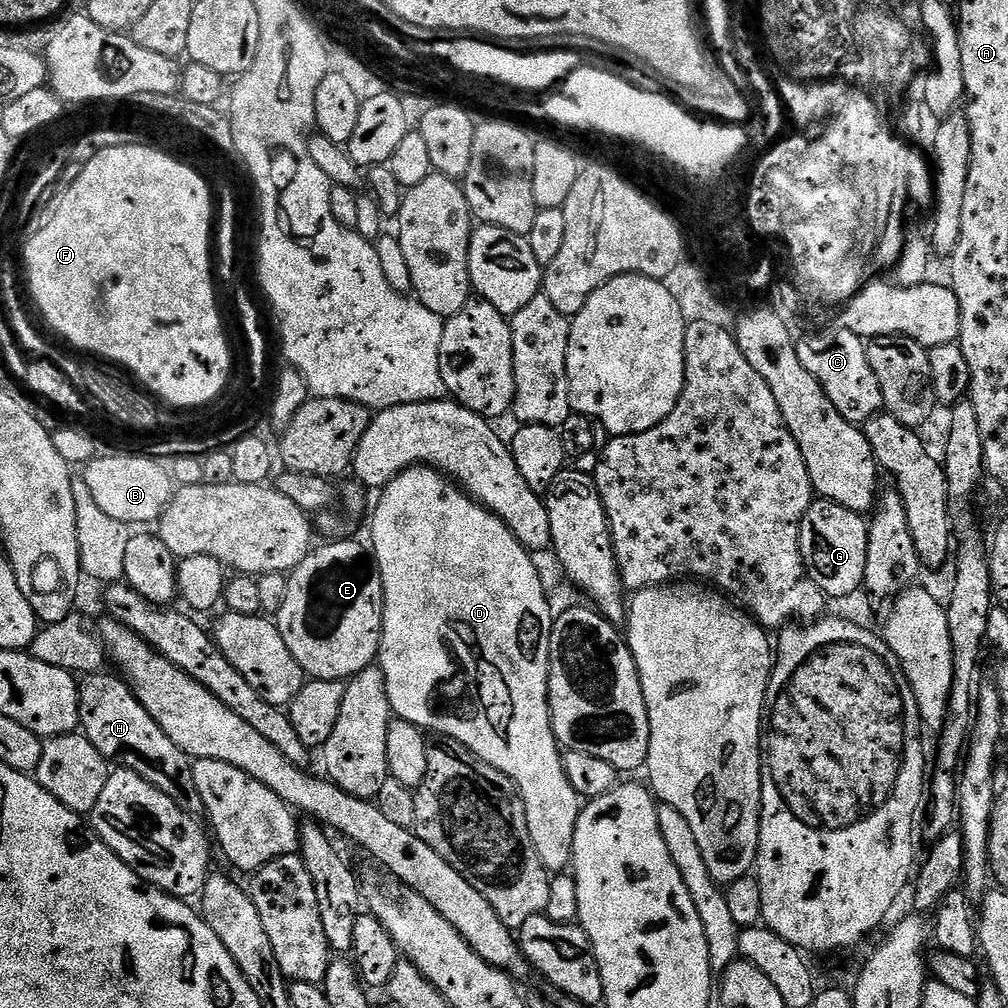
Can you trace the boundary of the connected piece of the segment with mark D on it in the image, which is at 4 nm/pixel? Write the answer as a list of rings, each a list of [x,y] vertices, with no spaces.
[[[413,466],[394,477],[379,493],[379,496],[380,505],[377,506],[376,513],[372,516],[370,548],[375,555],[376,565],[380,568],[384,583],[384,637],[380,643],[378,667],[384,671],[388,700],[392,704],[393,713],[399,719],[410,722],[429,733],[437,732],[440,736],[449,736],[450,739],[457,740],[462,747],[469,748],[477,756],[475,759],[481,765],[489,764],[489,766],[484,766],[509,781],[512,779],[516,783],[515,791],[518,793],[518,799],[524,805],[530,838],[538,850],[538,858],[542,858],[549,873],[559,873],[569,867],[572,858],[574,830],[580,817],[582,797],[572,789],[567,778],[562,752],[556,743],[557,733],[552,723],[552,711],[548,709],[548,669],[550,667],[548,655],[550,654],[550,634],[554,623],[554,611],[552,612],[551,606],[548,605],[548,596],[544,593],[540,572],[536,569],[535,562],[532,561],[535,559],[528,549],[520,545],[514,533],[494,513],[488,511],[484,505],[477,504],[443,471],[427,466]]]

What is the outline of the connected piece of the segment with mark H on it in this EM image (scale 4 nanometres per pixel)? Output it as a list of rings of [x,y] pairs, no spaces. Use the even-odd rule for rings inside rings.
[[[88,674],[79,681],[80,686],[80,728],[83,735],[93,744],[105,760],[123,762],[146,782],[150,782],[162,794],[166,794],[179,808],[191,816],[205,815],[202,794],[194,786],[193,757],[166,738],[166,730],[150,718],[146,706],[119,675]]]

